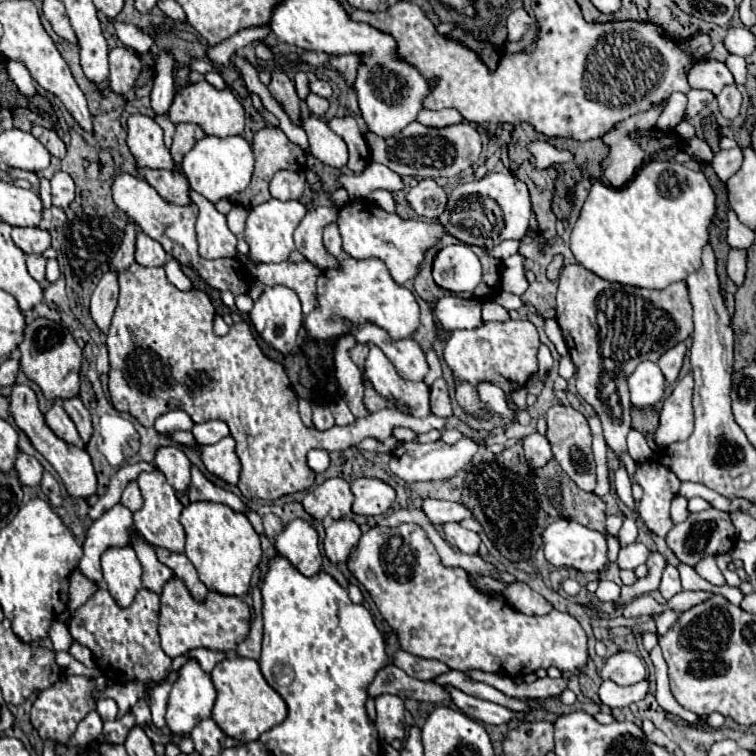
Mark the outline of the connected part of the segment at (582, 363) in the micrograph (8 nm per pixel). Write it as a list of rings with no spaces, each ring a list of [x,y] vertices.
[[[579,263],[567,265],[563,267],[561,277],[559,277],[557,323],[567,341],[569,355],[577,367],[577,393],[595,409],[597,417],[603,423],[603,435],[605,435],[607,445],[615,451],[621,465],[627,469],[629,477],[633,477],[637,463],[627,455],[627,443],[625,443],[625,437],[631,431],[631,415],[629,415],[631,401],[629,401],[629,389],[625,389],[625,379],[633,373],[633,369],[641,361],[645,359],[657,361],[665,351],[685,341],[693,333],[687,285],[679,281],[661,291],[651,291],[651,289],[639,289],[631,285],[605,281],[597,277],[595,273],[587,271]]]

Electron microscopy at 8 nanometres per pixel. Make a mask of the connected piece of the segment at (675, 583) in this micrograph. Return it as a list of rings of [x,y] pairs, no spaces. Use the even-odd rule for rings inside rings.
[[[667,561],[665,569],[663,569],[663,577],[661,577],[661,585],[659,585],[659,593],[669,599],[673,595],[677,595],[681,591],[681,581],[679,581],[679,571],[675,565],[671,565]]]

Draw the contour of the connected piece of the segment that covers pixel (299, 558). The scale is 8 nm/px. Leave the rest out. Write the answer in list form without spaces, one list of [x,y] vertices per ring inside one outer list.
[[[303,519],[291,521],[275,539],[275,549],[305,577],[321,571],[321,551],[317,531]]]

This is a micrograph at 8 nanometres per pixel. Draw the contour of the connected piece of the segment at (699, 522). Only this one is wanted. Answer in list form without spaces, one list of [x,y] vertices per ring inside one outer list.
[[[707,509],[703,513],[695,513],[695,515],[689,515],[685,523],[679,523],[679,525],[673,525],[671,531],[667,533],[667,545],[669,549],[677,555],[679,561],[695,567],[703,557],[707,557],[705,553],[709,555],[719,555],[719,553],[729,553],[735,545],[735,527],[729,519],[729,515],[725,511],[717,511],[717,509]]]

